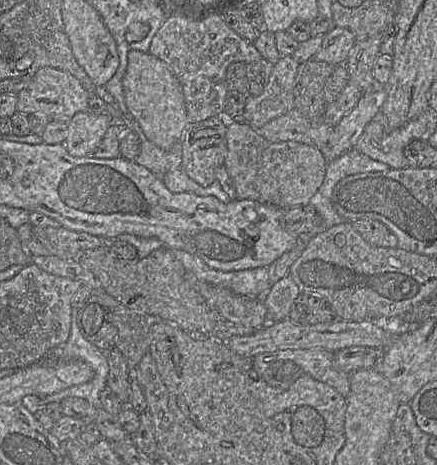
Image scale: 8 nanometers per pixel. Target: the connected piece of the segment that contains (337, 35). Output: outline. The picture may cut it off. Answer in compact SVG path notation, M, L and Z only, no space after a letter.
M336 26L324 36L315 59L333 66L345 64L356 43L356 36L350 30Z

